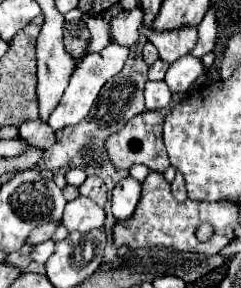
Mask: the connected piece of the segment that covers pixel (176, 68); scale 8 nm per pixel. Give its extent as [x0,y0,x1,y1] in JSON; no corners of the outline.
[164,55,204,93]

